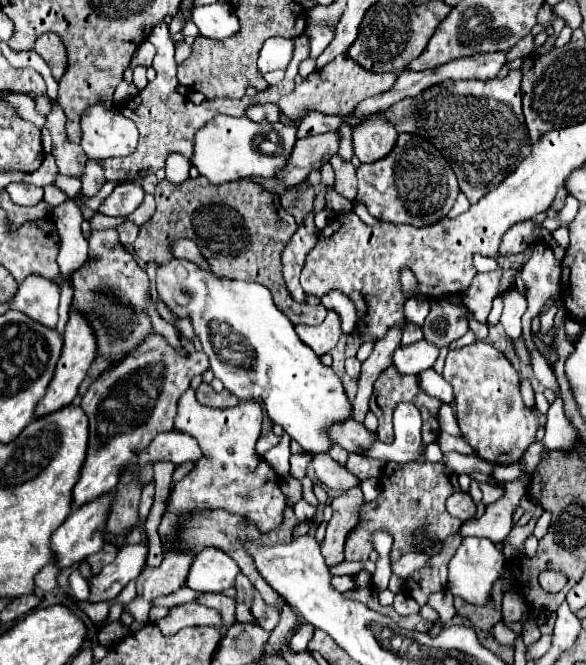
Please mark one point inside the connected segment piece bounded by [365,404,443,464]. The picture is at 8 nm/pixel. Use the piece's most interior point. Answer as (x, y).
(407, 445)

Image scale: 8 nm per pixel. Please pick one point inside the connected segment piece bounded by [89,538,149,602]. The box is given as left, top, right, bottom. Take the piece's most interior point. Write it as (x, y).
(112, 579)

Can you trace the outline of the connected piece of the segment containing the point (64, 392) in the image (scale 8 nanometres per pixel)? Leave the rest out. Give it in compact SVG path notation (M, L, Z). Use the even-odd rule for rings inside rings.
M71 310L69 312L69 322L67 322L65 332L63 332L63 352L61 352L61 358L57 362L55 376L49 384L47 394L37 404L35 416L45 416L45 414L51 414L51 412L71 404L73 398L77 396L77 388L83 382L83 378L85 378L91 362L95 360L95 356L97 356L97 338L93 334L93 328L89 326L85 314L77 314L77 310Z

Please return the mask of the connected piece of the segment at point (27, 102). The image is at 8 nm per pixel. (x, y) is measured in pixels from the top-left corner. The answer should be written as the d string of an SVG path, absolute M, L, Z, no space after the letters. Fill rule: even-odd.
M7 92L5 96L1 96L1 100L7 102L9 106L13 106L21 118L25 118L27 122L33 122L37 128L41 128L45 124L45 116L39 116L35 112L35 102L31 96L21 94L21 92Z

